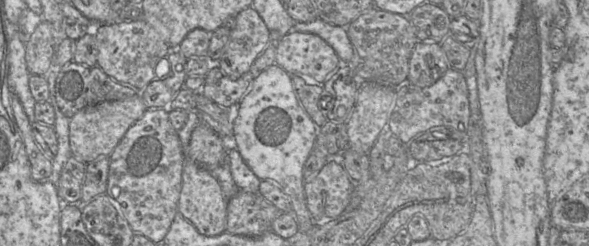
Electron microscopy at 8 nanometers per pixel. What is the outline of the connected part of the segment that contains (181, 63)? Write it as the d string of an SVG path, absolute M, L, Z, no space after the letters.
M171 50L165 57L170 71L164 78L155 78L143 90L138 91L147 109L166 108L175 95L184 88L187 58L178 50Z

